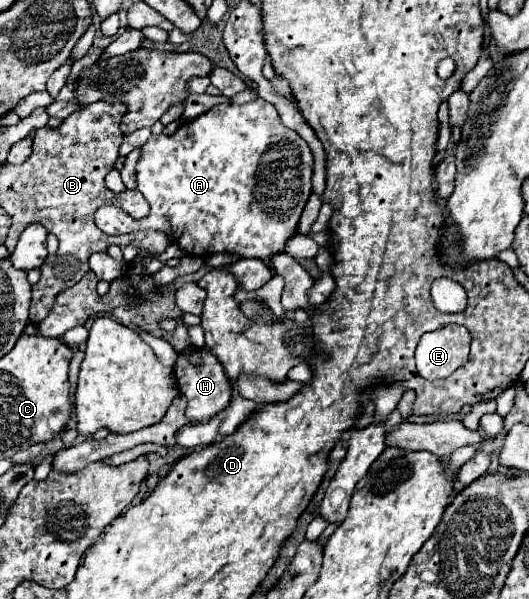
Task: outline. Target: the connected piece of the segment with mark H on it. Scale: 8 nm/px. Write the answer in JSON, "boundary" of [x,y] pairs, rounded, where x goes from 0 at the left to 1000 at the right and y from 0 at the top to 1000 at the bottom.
{"boundary":[[[374,583],[382,603],[378,609],[367,609],[359,606],[355,599],[355,589],[340,589],[336,593],[336,603],[329,609],[329,626],[333,626],[333,639],[336,639],[336,653],[355,666],[355,679],[352,679],[352,696],[359,703],[371,703],[371,706],[382,706],[382,703],[393,703],[397,696],[405,696],[408,689],[416,689],[423,679],[431,679],[435,673],[435,639],[427,633],[427,623],[420,616],[420,609],[412,609],[408,596],[389,583]]]}

